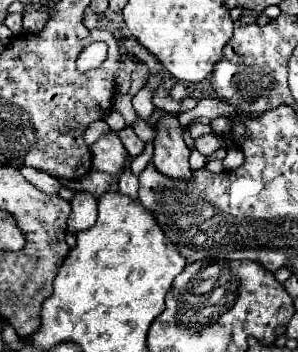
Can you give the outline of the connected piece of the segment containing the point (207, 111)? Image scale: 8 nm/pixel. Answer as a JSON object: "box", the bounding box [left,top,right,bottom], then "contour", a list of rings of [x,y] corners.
{"box":[180,98,236,128],"contour":[[[204,98],[198,101],[194,108],[180,114],[180,126],[186,128],[190,124],[190,120],[194,120],[194,118],[206,117],[215,119],[219,116],[233,117],[236,112],[236,108],[230,106],[228,102],[216,98]]]}

